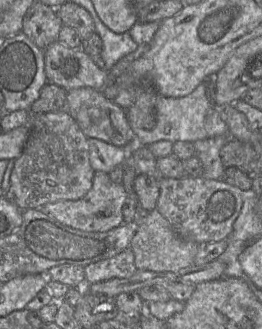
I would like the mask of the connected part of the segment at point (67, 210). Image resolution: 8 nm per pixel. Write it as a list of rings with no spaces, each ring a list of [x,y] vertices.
[[[95,171],[91,189],[80,199],[43,205],[40,210],[60,223],[86,232],[106,232],[124,223],[122,208],[128,194],[122,184],[114,183],[108,173]]]

